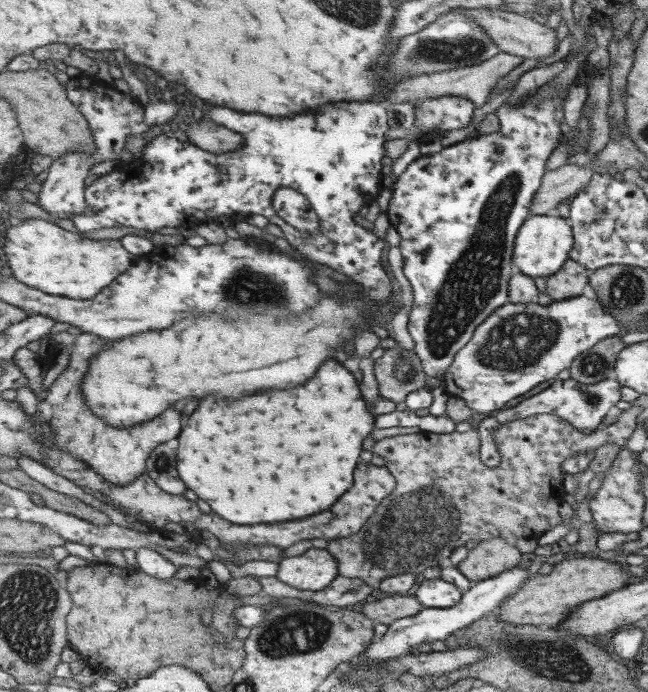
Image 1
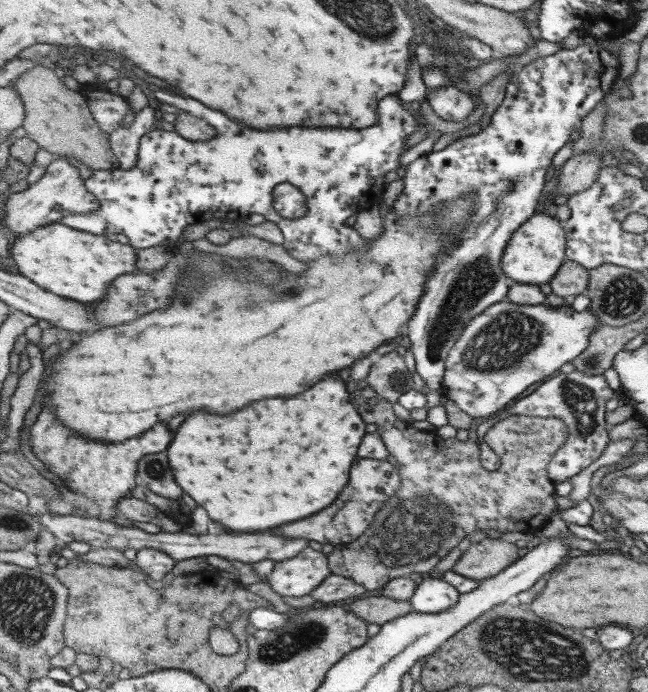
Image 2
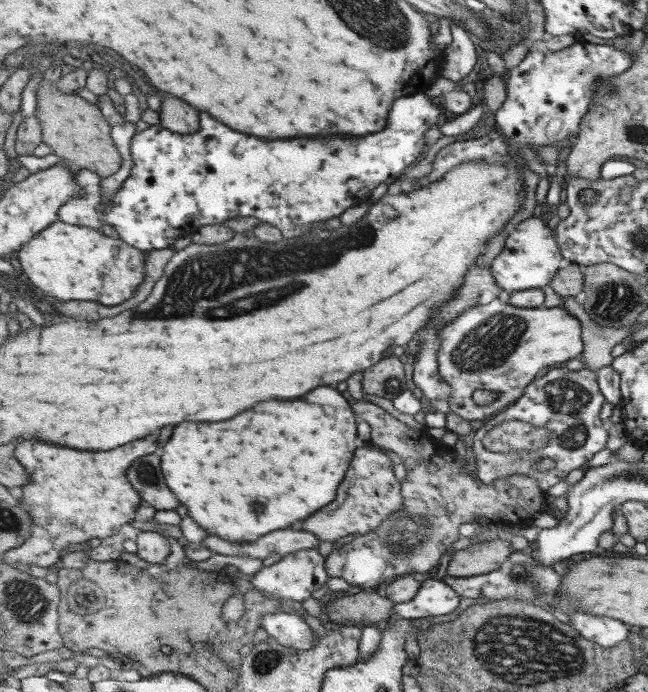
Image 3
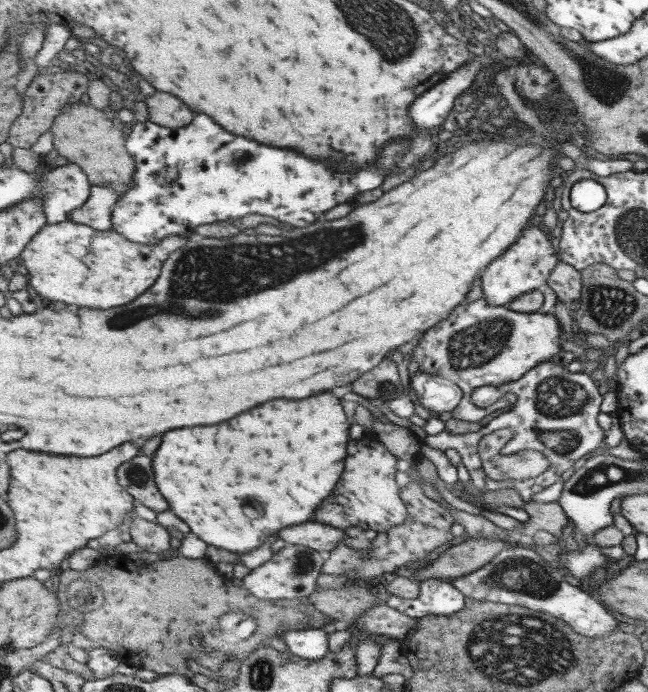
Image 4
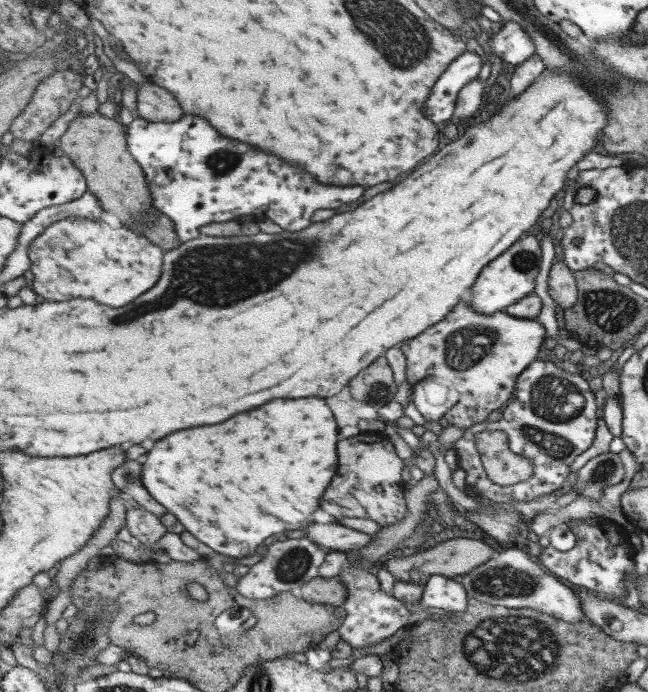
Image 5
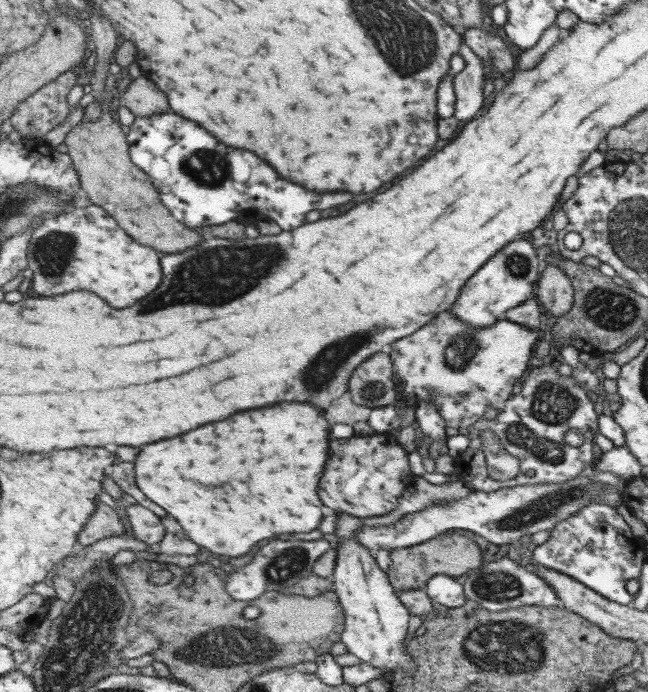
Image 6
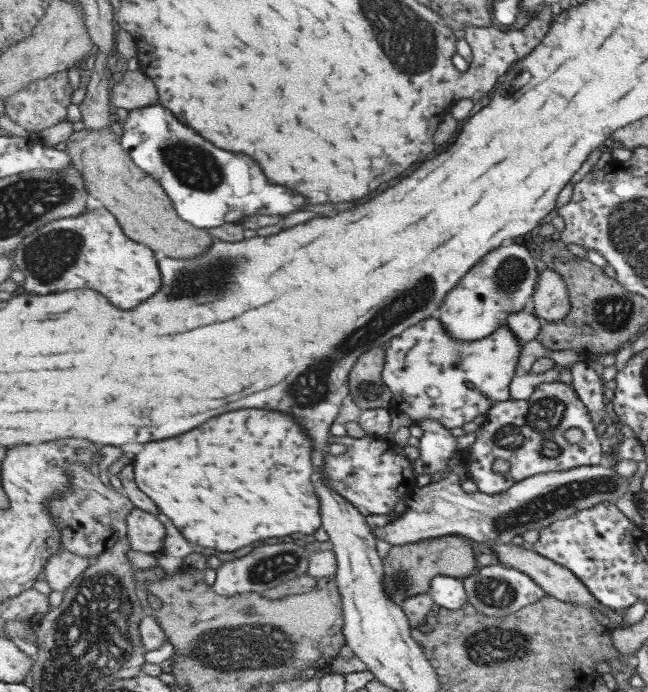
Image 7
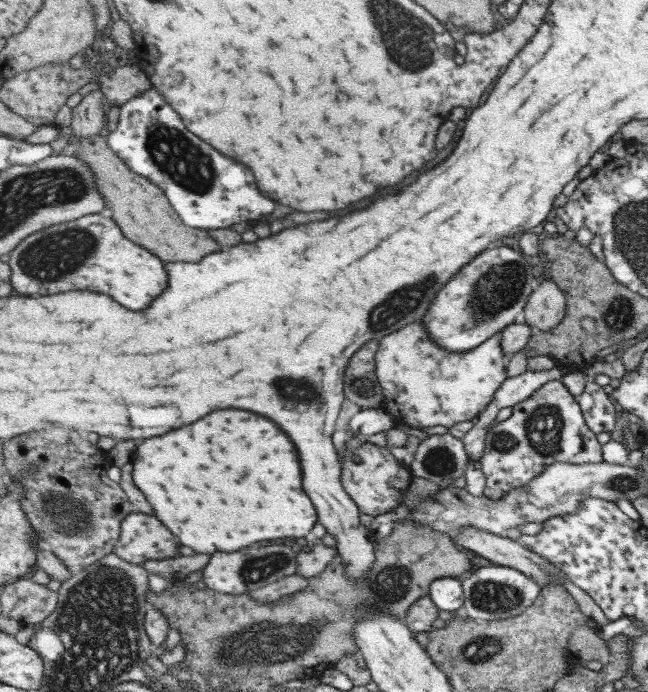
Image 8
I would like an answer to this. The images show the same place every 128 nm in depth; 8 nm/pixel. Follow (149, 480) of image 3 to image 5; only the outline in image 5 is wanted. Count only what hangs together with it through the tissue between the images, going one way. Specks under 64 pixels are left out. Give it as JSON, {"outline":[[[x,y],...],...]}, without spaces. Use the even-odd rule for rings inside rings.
{"outline":[[[125,462],[113,471],[112,482],[117,489],[130,495],[141,507],[151,511],[157,516],[165,516],[167,508],[161,506],[143,486],[141,482],[141,462]]]}

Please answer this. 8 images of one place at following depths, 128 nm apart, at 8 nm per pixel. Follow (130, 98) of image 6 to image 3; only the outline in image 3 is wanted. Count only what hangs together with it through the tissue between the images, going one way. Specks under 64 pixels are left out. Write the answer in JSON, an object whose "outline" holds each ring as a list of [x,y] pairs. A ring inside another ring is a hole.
{"outline":[[[165,98],[161,100],[161,110],[159,112],[160,124],[172,131],[177,131],[179,134],[195,133],[201,122],[197,118],[197,110],[179,100],[179,98]]]}

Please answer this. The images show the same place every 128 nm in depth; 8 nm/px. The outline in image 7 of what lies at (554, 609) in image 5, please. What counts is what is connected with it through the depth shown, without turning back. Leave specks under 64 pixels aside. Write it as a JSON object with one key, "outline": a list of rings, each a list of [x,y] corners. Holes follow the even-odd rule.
{"outline":[[[501,563],[480,568],[471,576],[464,578],[463,581],[468,594],[468,602],[473,604],[481,614],[497,618],[517,613],[527,605],[541,601],[548,594],[537,584],[536,579],[525,574],[525,571]]]}

